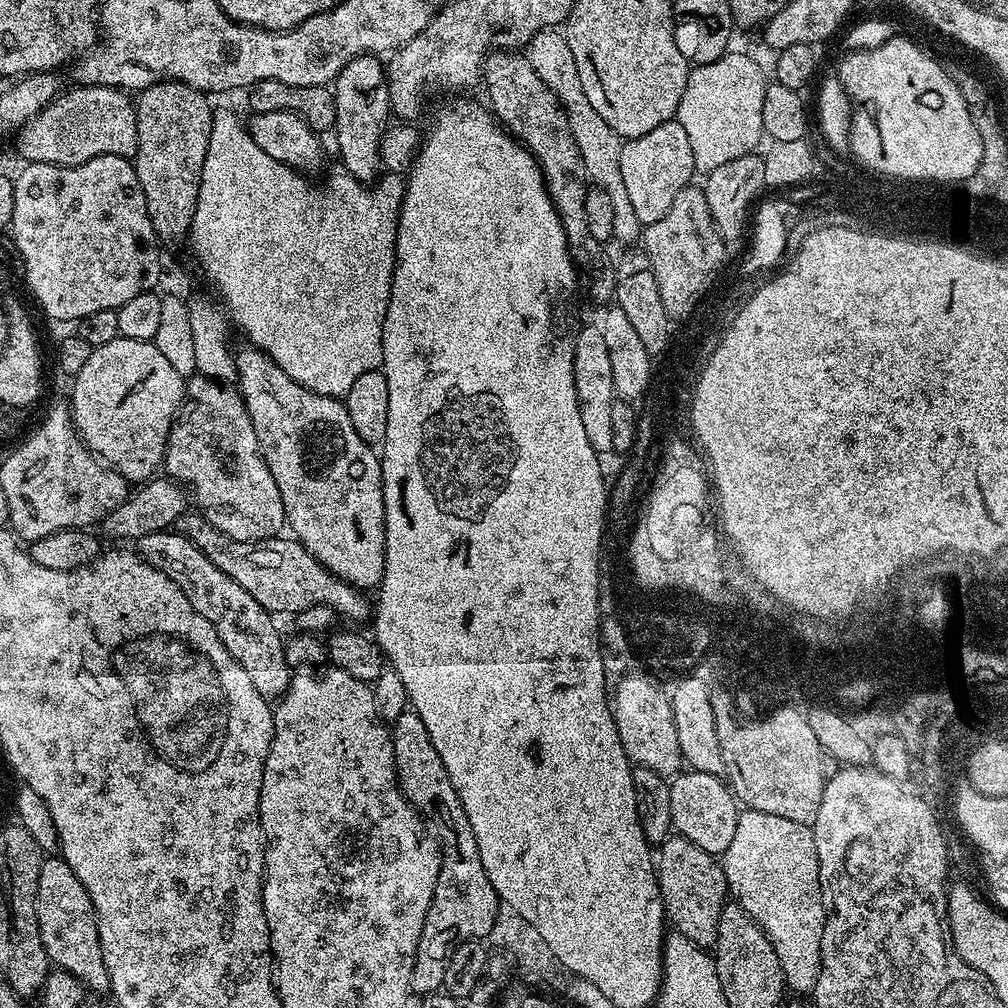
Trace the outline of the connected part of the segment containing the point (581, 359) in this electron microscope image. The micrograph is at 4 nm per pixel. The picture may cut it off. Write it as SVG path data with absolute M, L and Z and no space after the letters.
M593 322L589 328L575 333L574 342L574 390L578 398L578 414L582 414L582 426L586 430L586 438L590 438L590 446L598 454L611 453L614 449L614 402L617 400L614 390L614 373L610 367L610 350L606 350L606 338L602 334L599 323Z

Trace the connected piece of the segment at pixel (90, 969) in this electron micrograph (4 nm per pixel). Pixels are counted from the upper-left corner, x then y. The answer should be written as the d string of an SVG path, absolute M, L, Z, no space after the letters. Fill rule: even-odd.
M63 858L45 859L38 874L38 926L42 934L42 946L49 961L59 971L68 972L79 980L85 989L109 987L108 971L102 958L102 946L98 938L96 911L90 902L90 894L82 882L70 870Z

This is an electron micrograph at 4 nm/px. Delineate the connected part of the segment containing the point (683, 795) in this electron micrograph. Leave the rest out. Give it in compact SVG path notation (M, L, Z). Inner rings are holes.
M684 770L669 783L668 789L673 829L694 842L694 846L702 846L711 856L719 857L734 842L734 830L742 811L731 787L715 772Z

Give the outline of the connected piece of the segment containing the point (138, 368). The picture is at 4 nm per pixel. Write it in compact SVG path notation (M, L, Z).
M119 335L114 342L106 342L106 346L92 349L90 358L86 358L86 366L78 370L71 384L72 427L76 429L88 451L129 482L147 482L153 479L164 463L168 435L181 411L180 403L185 403L186 400L185 377L180 376L174 366L170 366L167 358L158 351L155 342Z

